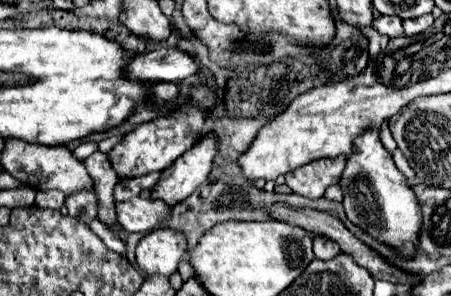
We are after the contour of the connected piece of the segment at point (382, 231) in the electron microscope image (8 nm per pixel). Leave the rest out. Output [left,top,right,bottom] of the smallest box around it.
[341,132,421,250]

